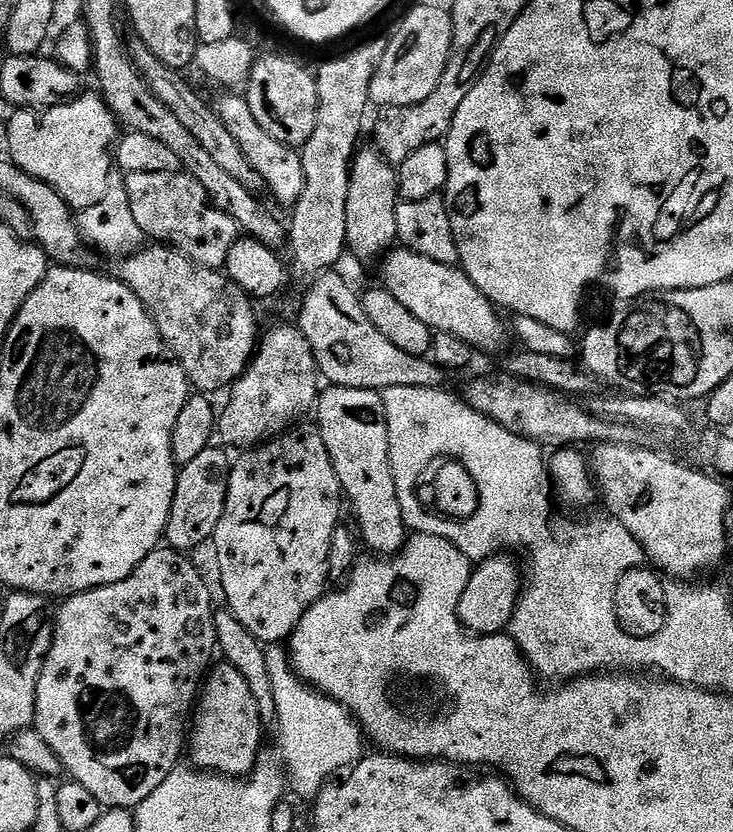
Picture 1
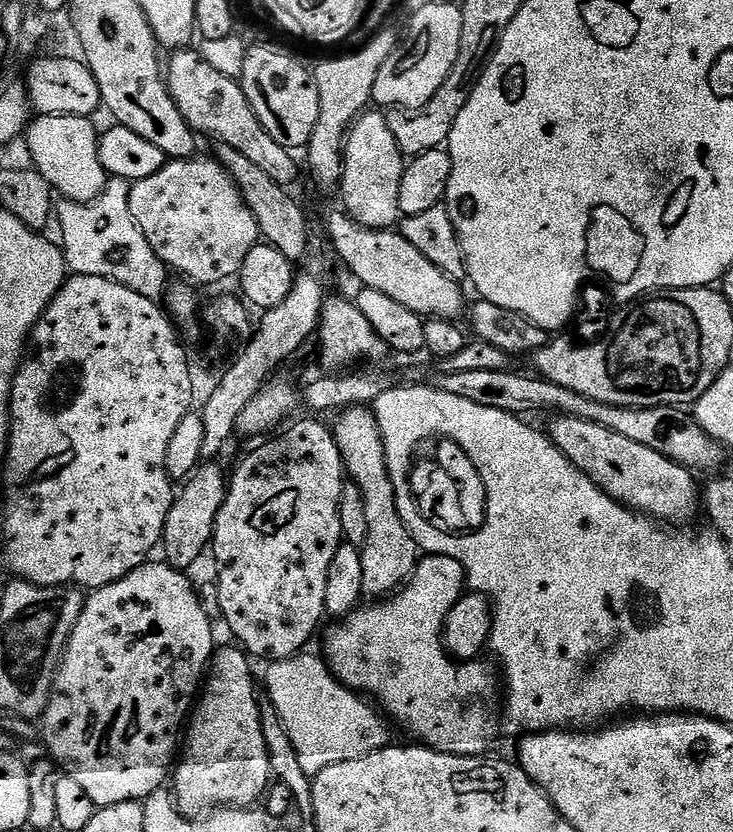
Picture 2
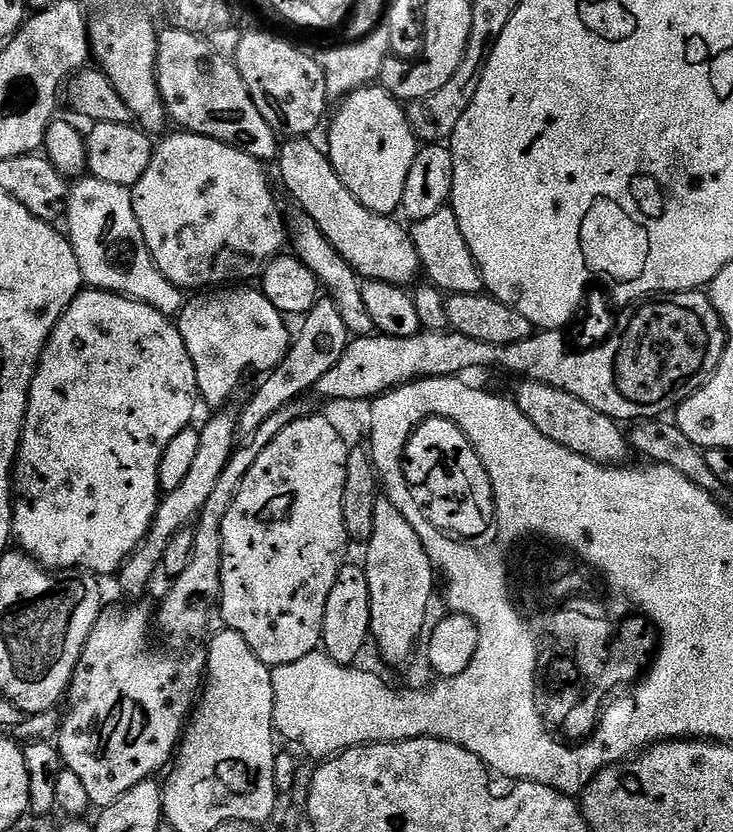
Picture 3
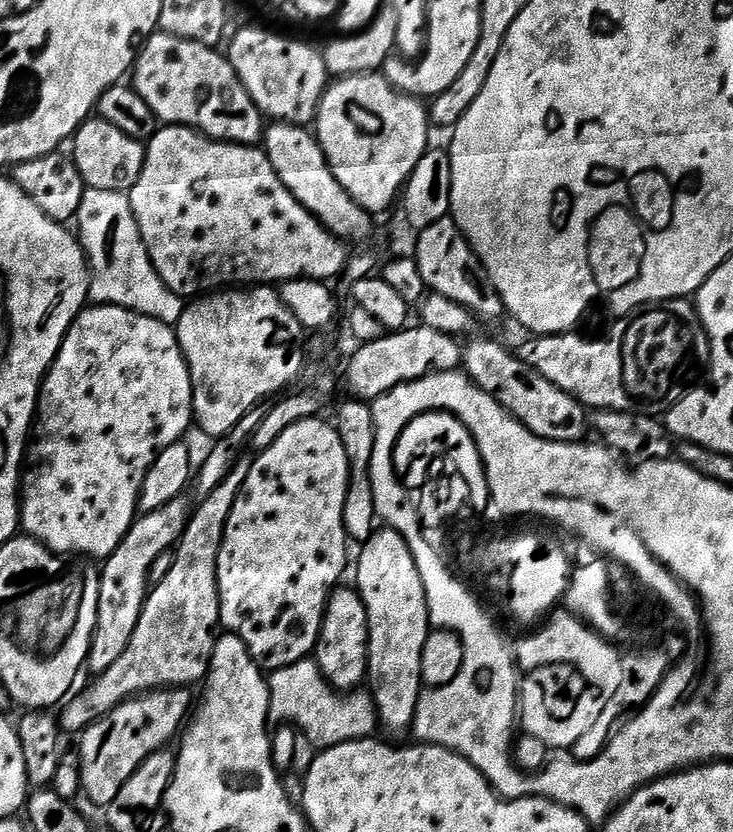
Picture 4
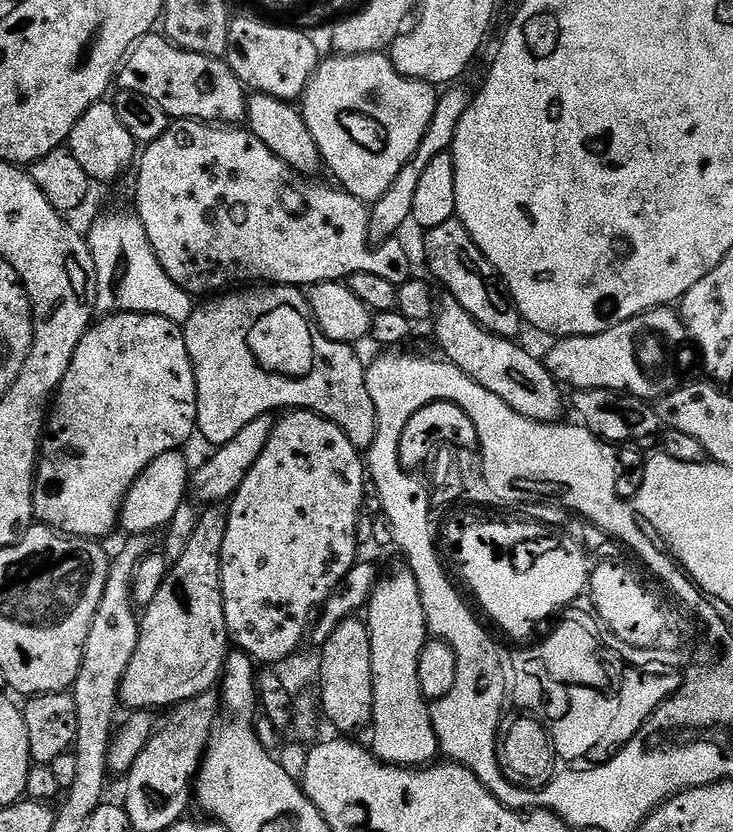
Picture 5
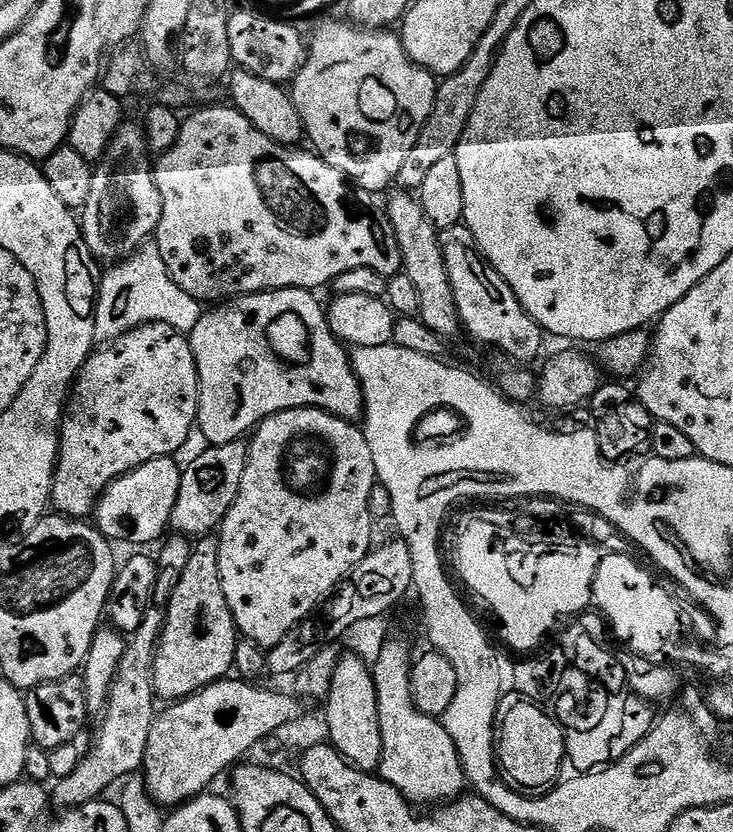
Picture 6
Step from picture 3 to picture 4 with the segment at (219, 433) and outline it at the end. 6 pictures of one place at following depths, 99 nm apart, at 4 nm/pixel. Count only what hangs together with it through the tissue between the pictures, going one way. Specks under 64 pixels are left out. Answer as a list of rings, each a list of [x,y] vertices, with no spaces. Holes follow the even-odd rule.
[[[179,498],[154,512],[141,515],[120,543],[118,550],[103,561],[98,622],[86,665],[89,673],[92,671],[93,674],[101,674],[106,671],[127,650],[127,644],[139,624],[139,616],[148,600],[154,562],[158,562],[162,554],[172,552],[177,547],[181,536],[187,530],[189,520],[193,517],[193,505],[188,505],[185,500]]]

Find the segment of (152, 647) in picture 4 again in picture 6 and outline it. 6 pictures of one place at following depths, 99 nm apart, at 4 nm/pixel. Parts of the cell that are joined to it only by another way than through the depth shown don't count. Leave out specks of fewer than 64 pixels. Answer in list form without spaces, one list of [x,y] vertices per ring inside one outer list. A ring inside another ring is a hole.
[[[212,536],[201,537],[193,547],[189,565],[183,570],[165,611],[163,634],[152,669],[152,687],[157,697],[164,702],[183,700],[206,685],[225,679],[235,665],[239,641],[222,590],[219,541]]]

